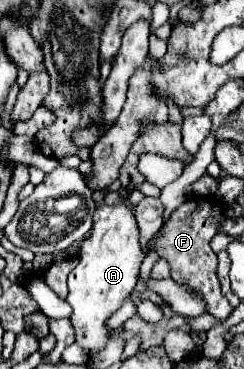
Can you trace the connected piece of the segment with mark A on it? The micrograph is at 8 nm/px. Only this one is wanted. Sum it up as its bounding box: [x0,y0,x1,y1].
[68,191,144,353]

